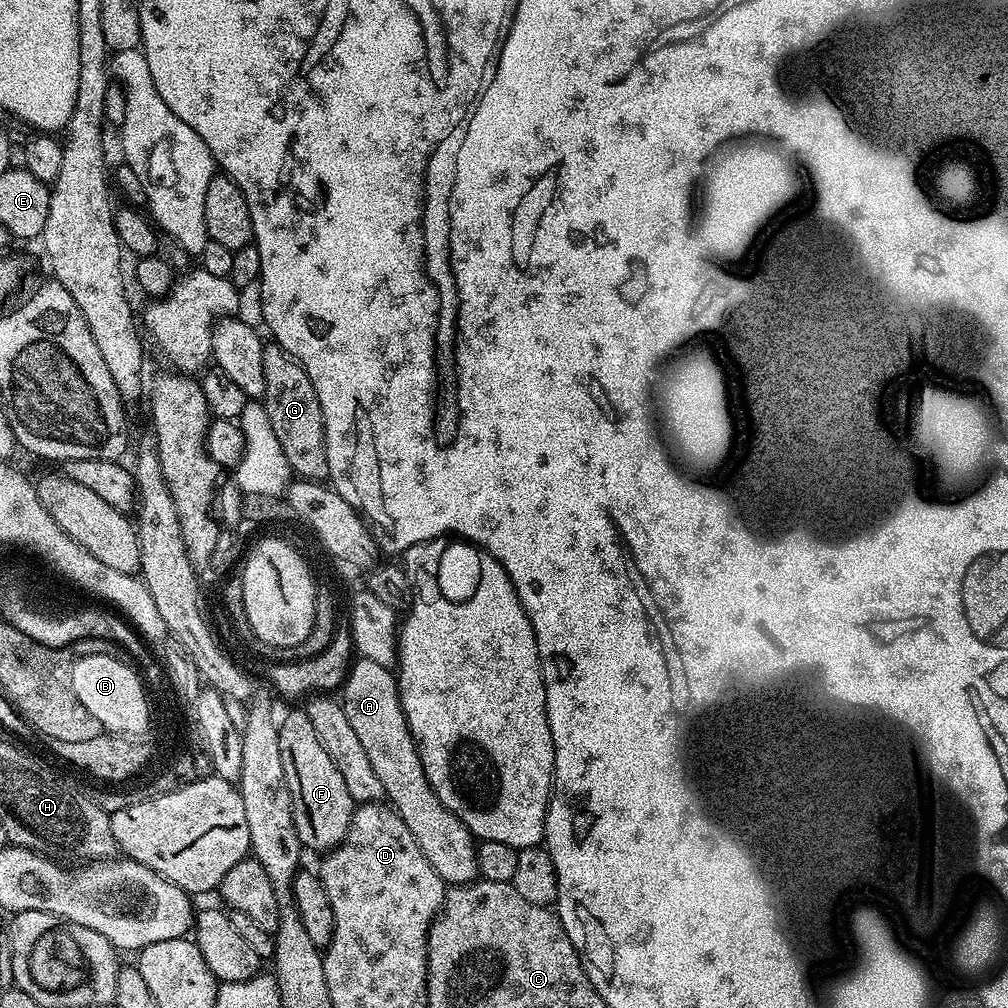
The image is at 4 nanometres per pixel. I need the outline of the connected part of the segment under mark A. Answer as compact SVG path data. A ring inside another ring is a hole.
M357 659L348 669L348 679L342 689L342 703L350 727L362 741L366 758L370 758L370 766L374 766L374 774L378 774L378 782L382 782L387 803L400 815L402 822L406 822L410 834L414 834L414 842L418 842L422 854L426 854L426 862L438 870L445 885L473 883L480 874L476 857L477 841L472 831L453 812L446 810L446 806L442 806L428 784L416 743L408 729L406 714L402 710L400 685L393 669L378 666L378 662Z

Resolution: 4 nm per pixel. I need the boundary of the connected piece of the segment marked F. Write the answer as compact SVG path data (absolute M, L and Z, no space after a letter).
M307 711L290 713L284 721L279 721L278 727L278 751L282 753L282 770L290 790L294 830L298 830L298 838L305 849L327 853L344 839L348 823L352 821L352 795L346 790L342 774L338 774L338 766L334 766L330 754L326 754L322 742L318 742L314 722L310 722Z

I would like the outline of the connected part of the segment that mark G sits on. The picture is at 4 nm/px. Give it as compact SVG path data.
M275 342L264 345L262 354L262 375L265 378L265 392L262 403L266 414L270 414L270 426L282 445L282 454L290 462L297 477L313 482L324 482L328 477L326 446L324 445L324 419L314 390L310 374L290 354L286 354Z

